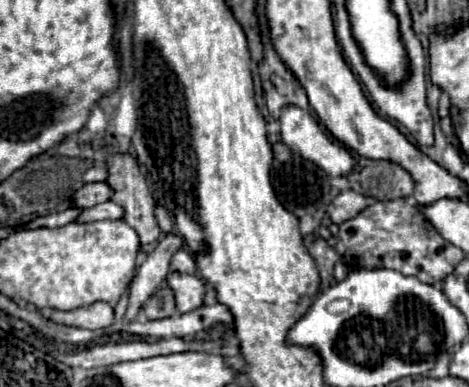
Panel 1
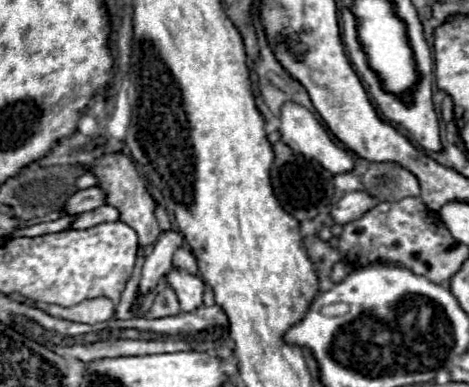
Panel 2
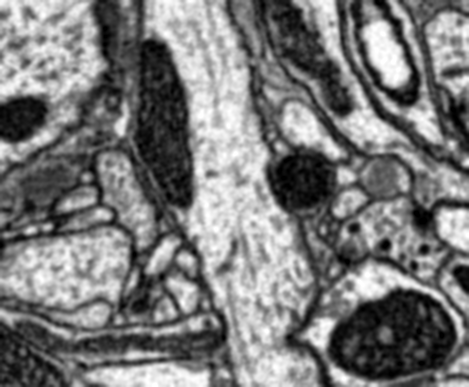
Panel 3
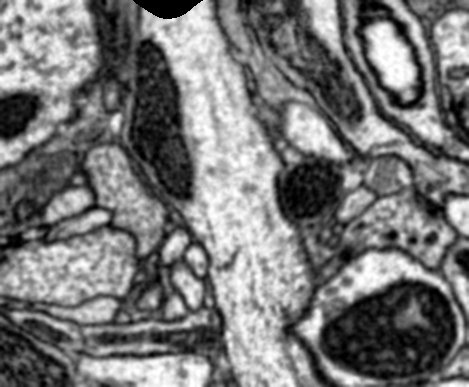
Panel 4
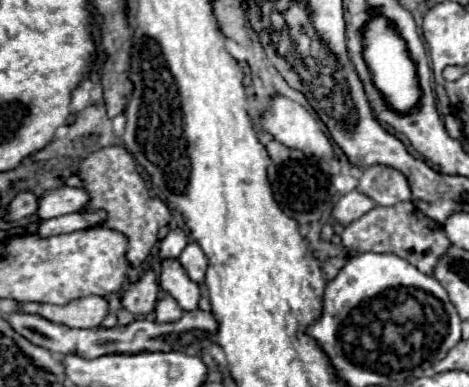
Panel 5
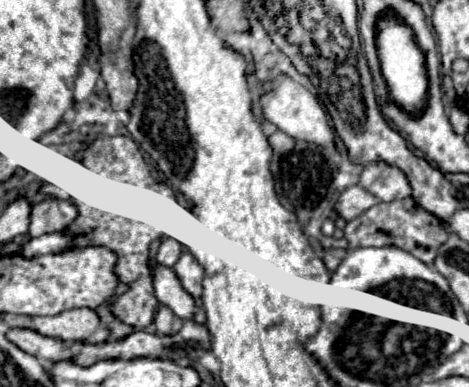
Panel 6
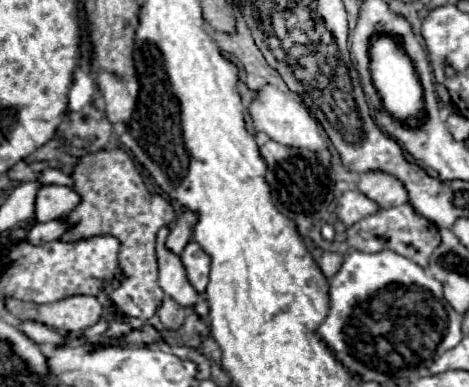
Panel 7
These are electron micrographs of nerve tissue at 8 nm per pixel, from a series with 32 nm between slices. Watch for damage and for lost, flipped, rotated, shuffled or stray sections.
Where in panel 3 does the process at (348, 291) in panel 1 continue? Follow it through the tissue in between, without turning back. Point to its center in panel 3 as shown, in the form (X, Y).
(382, 328)

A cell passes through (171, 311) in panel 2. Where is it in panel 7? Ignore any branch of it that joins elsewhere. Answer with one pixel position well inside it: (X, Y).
(172, 316)

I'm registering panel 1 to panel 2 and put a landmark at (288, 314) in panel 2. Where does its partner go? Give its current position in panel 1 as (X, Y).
(295, 312)

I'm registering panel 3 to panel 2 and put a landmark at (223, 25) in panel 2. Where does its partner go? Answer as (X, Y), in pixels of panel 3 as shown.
(233, 29)

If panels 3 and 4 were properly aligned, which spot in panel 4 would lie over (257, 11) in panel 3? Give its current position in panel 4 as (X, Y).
(247, 10)

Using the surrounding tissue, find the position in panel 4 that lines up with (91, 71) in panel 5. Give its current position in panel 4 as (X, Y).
(92, 72)

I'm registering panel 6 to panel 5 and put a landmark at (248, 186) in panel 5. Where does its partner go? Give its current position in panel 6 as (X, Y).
(252, 178)

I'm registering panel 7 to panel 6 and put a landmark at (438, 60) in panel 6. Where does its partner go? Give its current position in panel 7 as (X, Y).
(430, 68)

